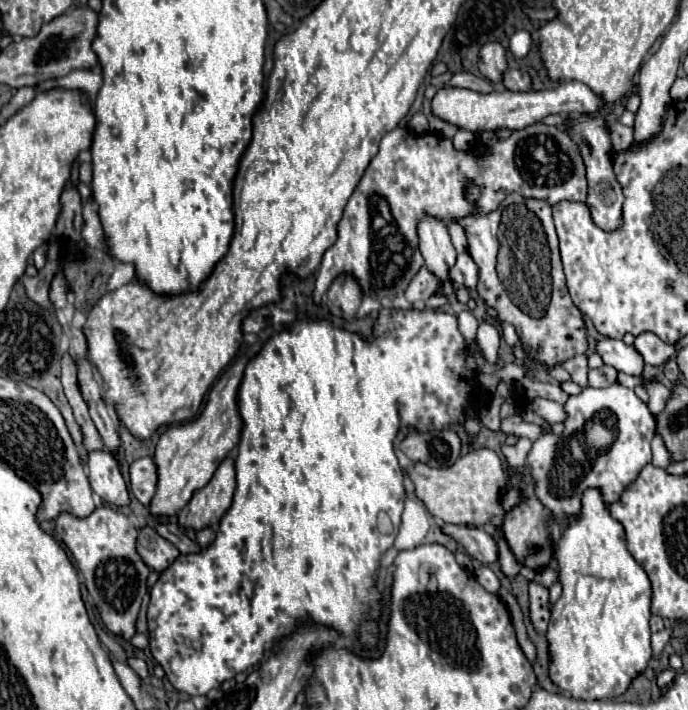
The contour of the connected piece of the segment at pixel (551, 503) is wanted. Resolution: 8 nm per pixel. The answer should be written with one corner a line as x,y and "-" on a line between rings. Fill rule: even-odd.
613,383
605,389
585,387
581,395
569,397
569,401
565,403
565,411
565,431
561,435
541,435
533,443
531,453
527,455
527,465
531,467
537,485
535,493
541,499
541,503
553,511
557,519
579,513
581,493
587,487
599,487
607,505
617,501
617,497
621,497
621,493
625,491
625,485
629,485
629,481
633,481
633,477
637,477
637,473
647,463
651,463
651,439
655,435
653,413
635,395
633,389
627,389
619,383
-
585,423
613,423
615,431
615,439
609,445
609,449
599,453
593,461
589,461
589,465
575,461
571,455
571,439
575,439
575,433
585,429

